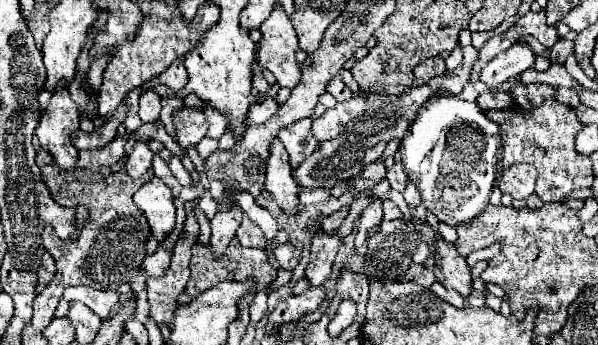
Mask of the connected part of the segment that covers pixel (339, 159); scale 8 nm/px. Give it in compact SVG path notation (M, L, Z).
M467 45L467 47L461 47L461 51L463 51L463 63L457 69L445 71L441 77L433 77L427 85L417 87L410 93L404 93L397 97L367 93L367 97L365 97L367 109L359 117L353 117L347 123L347 127L343 129L343 133L339 133L337 139L319 143L319 147L305 159L305 163L301 163L293 171L295 181L305 189L317 189L317 187L333 187L335 183L339 183L343 179L357 177L361 173L361 159L365 155L365 149L377 145L379 141L385 141L385 143L391 139L401 141L403 133L407 133L407 125L411 125L411 121L415 119L423 101L437 95L439 89L447 89L449 95L459 95L463 91L463 87L469 83L471 69L473 69L475 61L479 59L479 49L475 49L473 45Z

